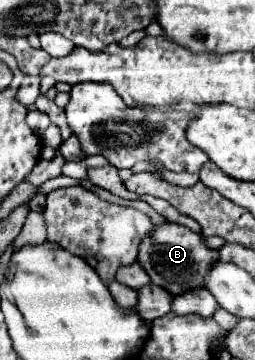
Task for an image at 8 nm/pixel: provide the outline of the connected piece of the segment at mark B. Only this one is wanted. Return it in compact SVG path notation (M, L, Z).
M166 222L154 230L150 238L146 238L140 244L138 262L148 272L152 282L164 290L168 290L172 296L184 294L194 288L204 288L204 278L212 266L212 262L218 262L216 250L208 248L204 238L196 232L192 232L186 226Z

